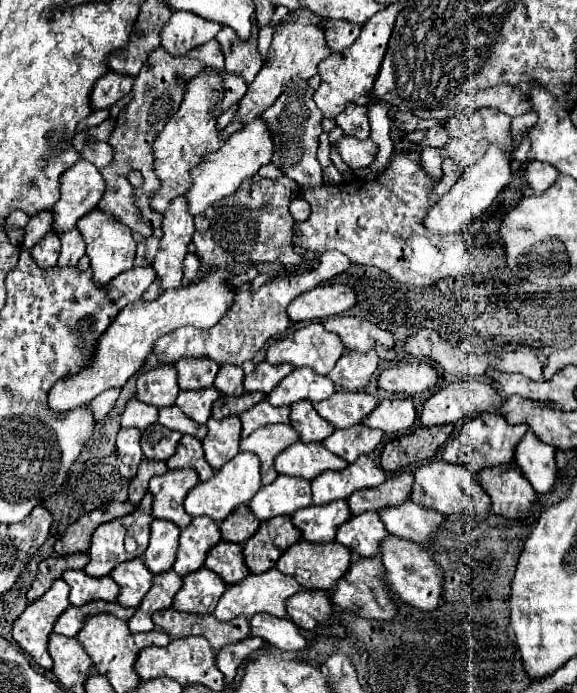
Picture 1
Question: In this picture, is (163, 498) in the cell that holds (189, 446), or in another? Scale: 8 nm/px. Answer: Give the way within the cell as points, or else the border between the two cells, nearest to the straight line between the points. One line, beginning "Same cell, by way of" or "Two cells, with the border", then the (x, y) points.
Two cells, with the border (169, 469), (194, 469), (198, 473), (200, 481)

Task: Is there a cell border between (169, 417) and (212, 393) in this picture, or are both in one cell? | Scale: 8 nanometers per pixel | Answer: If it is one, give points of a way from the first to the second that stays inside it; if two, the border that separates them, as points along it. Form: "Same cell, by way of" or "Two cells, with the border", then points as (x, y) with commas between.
Two cells, with the border (175, 405), (178, 405), (178, 408), (186, 416), (195, 420), (198, 424), (206, 425)

